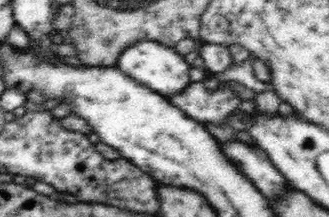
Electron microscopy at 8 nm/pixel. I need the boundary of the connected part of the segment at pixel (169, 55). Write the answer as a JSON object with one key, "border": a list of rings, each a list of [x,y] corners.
{"border":[[[142,39],[140,43],[130,43],[126,46],[117,56],[116,67],[128,77],[135,79],[166,99],[170,95],[184,90],[190,82],[191,65],[184,60],[184,57],[175,48],[151,39]]]}

